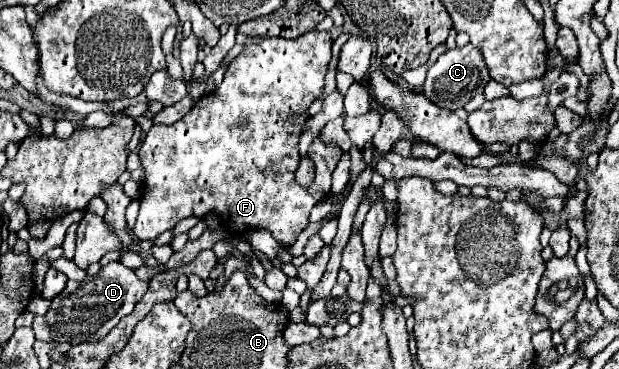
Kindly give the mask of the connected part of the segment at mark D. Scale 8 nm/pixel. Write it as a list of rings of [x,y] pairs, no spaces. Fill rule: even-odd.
[[[111,261],[97,275],[87,275],[81,283],[67,281],[67,287],[53,299],[45,317],[59,343],[69,341],[71,345],[77,345],[83,341],[95,341],[105,337],[121,321],[121,317],[133,311],[147,287],[149,283],[141,281],[133,269],[127,269],[119,261]]]

